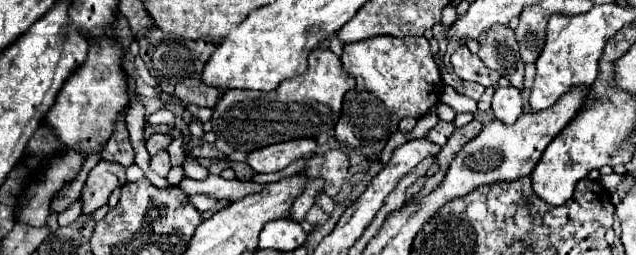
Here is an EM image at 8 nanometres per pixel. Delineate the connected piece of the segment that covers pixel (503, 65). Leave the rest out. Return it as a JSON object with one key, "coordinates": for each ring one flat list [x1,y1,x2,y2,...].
{"coordinates":[[495,24,491,32,479,36,477,56,501,76,505,76,515,88,523,88,523,70,525,62,519,56,519,44,515,32,505,24]]}

